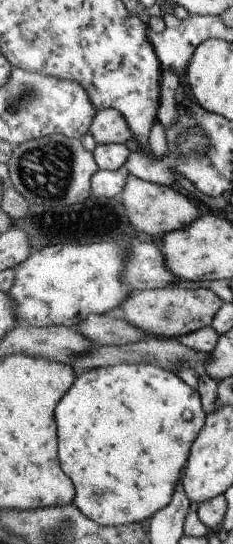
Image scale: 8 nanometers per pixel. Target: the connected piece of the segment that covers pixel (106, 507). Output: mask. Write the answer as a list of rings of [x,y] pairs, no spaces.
[[[122,363],[78,371],[73,387],[55,408],[61,469],[76,489],[72,503],[102,527],[137,524],[153,517],[171,503],[193,441],[201,433],[206,417],[198,389],[189,387],[175,372],[162,367]]]

